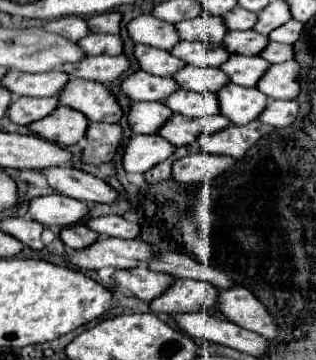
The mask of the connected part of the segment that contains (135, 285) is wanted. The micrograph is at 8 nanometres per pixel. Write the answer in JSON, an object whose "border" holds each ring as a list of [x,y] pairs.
{"border":[[[134,267],[134,269],[124,269],[114,273],[114,281],[120,287],[130,289],[138,299],[142,301],[152,301],[166,293],[174,285],[174,277],[168,273],[156,273],[150,271],[148,267]]]}

